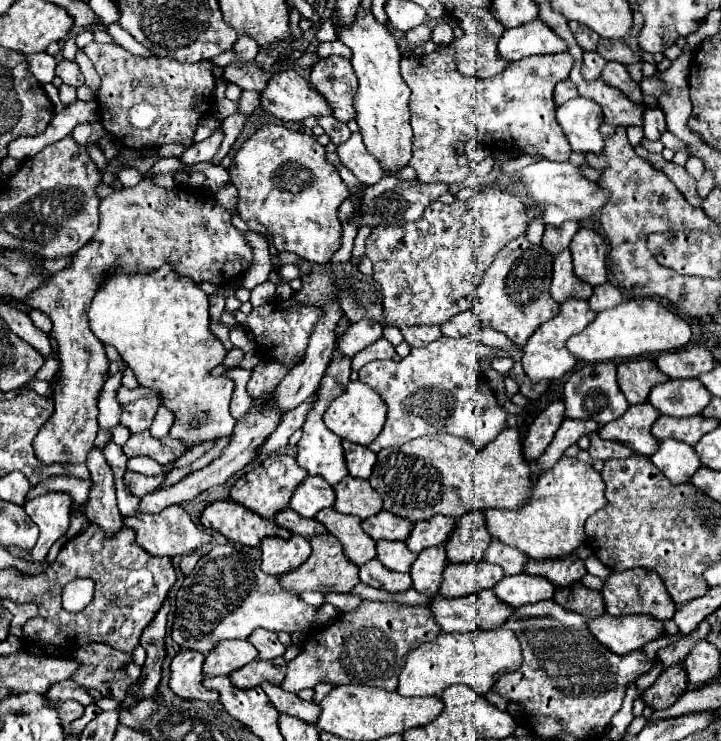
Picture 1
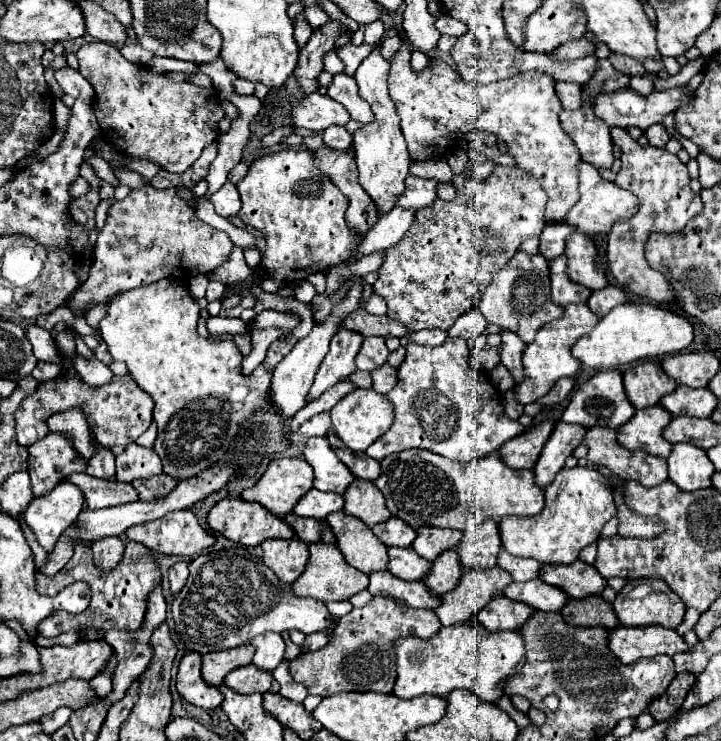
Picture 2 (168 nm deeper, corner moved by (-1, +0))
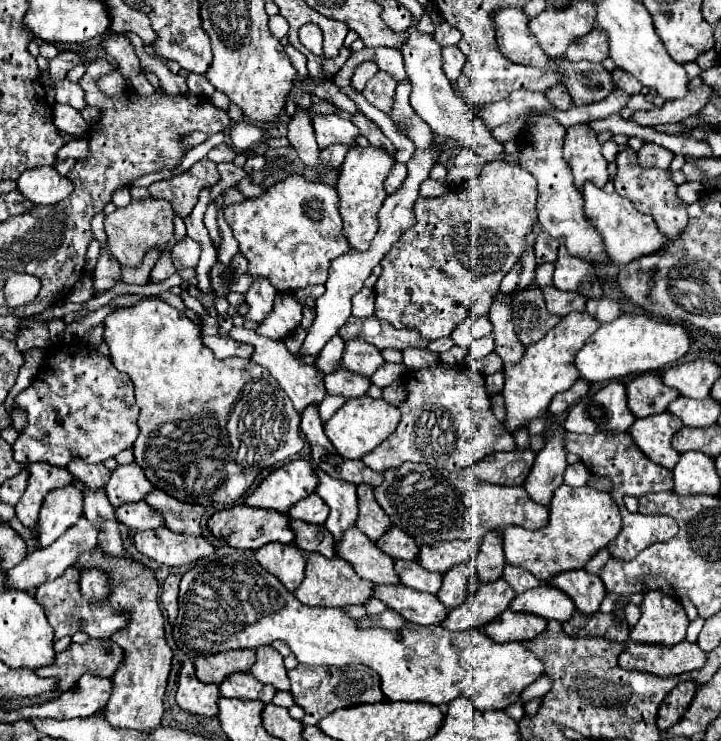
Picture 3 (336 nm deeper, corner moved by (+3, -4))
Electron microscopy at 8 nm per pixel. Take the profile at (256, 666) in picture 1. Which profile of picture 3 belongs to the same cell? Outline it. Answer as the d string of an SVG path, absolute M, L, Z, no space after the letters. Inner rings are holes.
M236 672L230 674L222 684L220 684L220 694L224 698L238 698L238 700L260 700L264 704L270 703L276 690L270 686L264 686L258 682L250 672Z

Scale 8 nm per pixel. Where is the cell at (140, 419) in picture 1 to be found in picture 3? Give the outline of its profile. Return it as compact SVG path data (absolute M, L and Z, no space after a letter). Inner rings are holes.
M62 344L58 352L56 346L50 346L38 376L14 402L26 412L26 428L12 444L14 460L20 464L42 460L68 466L74 456L98 464L124 448L132 448L140 434L136 422L140 408L134 400L130 376L118 372L110 358L102 358L86 346Z

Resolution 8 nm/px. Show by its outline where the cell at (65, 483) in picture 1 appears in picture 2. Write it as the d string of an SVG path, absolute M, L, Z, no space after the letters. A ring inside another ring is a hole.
M72 474L66 480L70 480L72 484L76 484L82 490L82 494L86 498L86 506L92 510L94 508L112 508L112 506L120 506L120 504L138 500L138 492L130 484L98 480L88 474Z

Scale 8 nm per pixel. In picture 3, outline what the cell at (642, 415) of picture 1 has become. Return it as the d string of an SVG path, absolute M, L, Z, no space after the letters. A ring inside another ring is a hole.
M670 412L638 418L628 434L632 436L634 444L656 464L666 466L668 470L674 468L678 462L678 452L674 452L670 440L682 428L682 422L674 418Z

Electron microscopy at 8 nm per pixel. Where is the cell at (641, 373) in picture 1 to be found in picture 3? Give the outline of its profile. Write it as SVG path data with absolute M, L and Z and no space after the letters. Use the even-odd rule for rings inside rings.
M640 374L626 384L628 394L628 408L634 416L644 418L650 414L664 412L672 400L678 398L674 388L666 388L658 374Z

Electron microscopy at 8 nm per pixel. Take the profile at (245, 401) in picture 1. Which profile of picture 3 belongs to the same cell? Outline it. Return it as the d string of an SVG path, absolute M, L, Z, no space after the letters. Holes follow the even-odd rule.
M278 294L274 302L274 310L266 316L262 326L256 328L258 334L272 338L272 340L284 340L292 330L296 330L302 322L302 306L292 294Z

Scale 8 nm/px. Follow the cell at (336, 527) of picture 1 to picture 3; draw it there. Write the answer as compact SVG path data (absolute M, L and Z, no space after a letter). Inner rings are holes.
M348 528L342 534L336 554L348 560L356 574L372 584L400 584L398 574L394 572L394 560L384 552L378 552L376 544L358 528Z

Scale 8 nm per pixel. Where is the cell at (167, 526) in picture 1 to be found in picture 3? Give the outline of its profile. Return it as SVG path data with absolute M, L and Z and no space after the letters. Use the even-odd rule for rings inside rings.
M166 526L140 530L132 540L140 554L166 566L184 566L214 552L214 546L204 536L178 534Z

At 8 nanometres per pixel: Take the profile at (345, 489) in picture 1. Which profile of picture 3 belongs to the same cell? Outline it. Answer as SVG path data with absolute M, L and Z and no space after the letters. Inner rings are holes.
M370 484L358 486L358 510L360 512L358 512L356 528L364 532L372 542L376 542L392 526L386 512L374 500Z

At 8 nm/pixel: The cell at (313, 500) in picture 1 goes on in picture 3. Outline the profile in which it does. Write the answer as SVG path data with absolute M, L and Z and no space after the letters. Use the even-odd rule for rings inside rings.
M312 494L290 508L290 518L298 518L310 524L324 524L326 516L328 516L326 502L318 494Z

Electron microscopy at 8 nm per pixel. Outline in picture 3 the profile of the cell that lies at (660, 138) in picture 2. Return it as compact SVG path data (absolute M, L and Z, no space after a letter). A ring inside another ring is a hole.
M644 144L638 150L638 162L642 166L658 166L658 168L668 168L672 162L674 154L658 144Z

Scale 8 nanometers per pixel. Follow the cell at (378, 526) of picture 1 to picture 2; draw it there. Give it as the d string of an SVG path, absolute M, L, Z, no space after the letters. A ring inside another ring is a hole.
M390 518L378 526L372 528L372 532L378 536L378 540L384 544L384 546L398 546L398 548L410 548L414 538L416 538L416 532L414 528L410 528L404 520L400 518Z

